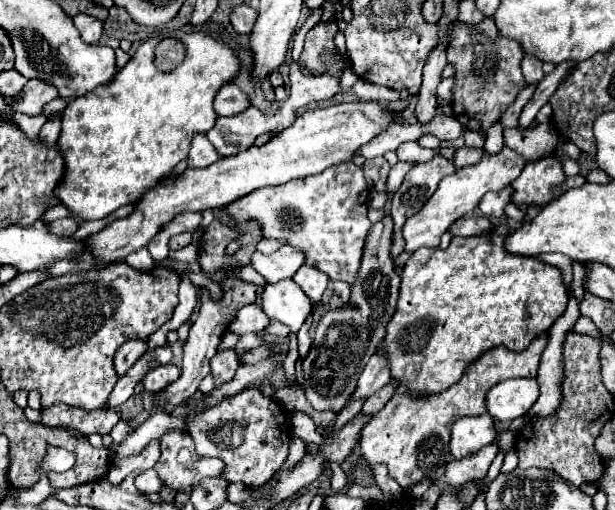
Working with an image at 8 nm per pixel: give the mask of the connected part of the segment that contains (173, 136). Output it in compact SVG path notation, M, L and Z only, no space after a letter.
M177 31L175 37L185 43L185 59L175 69L163 73L153 67L153 51L161 37L151 37L137 49L131 61L117 73L117 77L107 87L99 87L85 97L73 99L63 111L57 147L65 159L65 171L53 195L55 199L59 199L61 205L69 209L71 217L79 223L91 219L105 219L115 209L137 201L143 191L167 177L173 167L187 157L195 131L207 133L214 126L218 117L213 108L214 98L221 85L229 83L237 75L239 61L229 49L229 45L219 39L213 39L203 31Z

